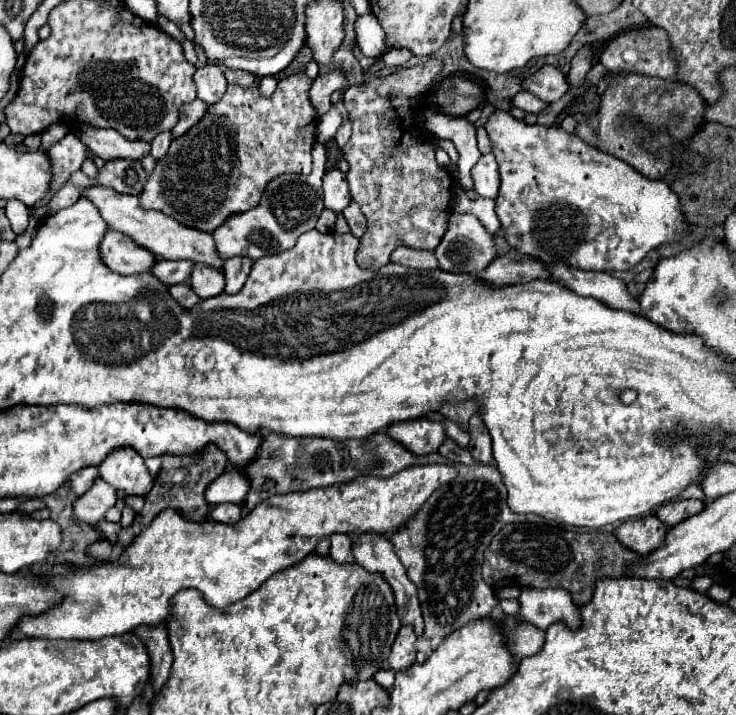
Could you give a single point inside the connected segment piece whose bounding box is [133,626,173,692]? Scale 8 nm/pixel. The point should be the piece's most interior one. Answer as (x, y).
(155, 639)

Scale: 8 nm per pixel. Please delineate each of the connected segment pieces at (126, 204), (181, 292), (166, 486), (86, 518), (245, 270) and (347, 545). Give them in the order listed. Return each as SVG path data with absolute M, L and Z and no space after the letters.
M103 186L91 188L85 196L91 198L91 202L99 208L103 220L107 222L107 226L111 230L127 234L139 246L143 246L149 252L153 252L157 258L191 260L193 264L203 262L203 264L211 266L211 268L217 268L217 270L223 272L223 260L217 256L213 234L181 226L179 222L175 222L173 218L169 218L169 216L165 216L165 214L161 214L157 210L145 210L145 208L139 206L139 198L137 196L123 196L123 194L117 194L115 190L103 188Z
M177 284L177 286L169 286L171 296L179 302L179 306L183 308L193 308L197 302L201 302L201 298L191 290L189 284Z
M207 446L207 450L203 452L201 458L193 460L193 458L185 458L185 456L163 456L163 466L161 466L161 472L157 474L155 478L155 486L153 490L149 492L149 498L145 498L145 506L143 510L139 512L139 516L133 520L133 524L129 528L123 528L119 534L117 534L117 542L127 548L131 546L131 542L141 534L141 530L145 530L153 518L165 510L165 508L173 508L173 510L179 510L189 522L205 522L207 520L207 512L209 512L209 506L205 502L205 488L217 478L223 474L225 470L225 464L227 464L227 456L217 450L215 446Z
M97 478L93 482L93 486L75 500L73 504L73 514L77 520L87 522L89 526L97 524L99 520L103 520L105 512L115 506L115 488L109 486L103 478Z
M227 258L225 260L225 292L233 294L235 290L241 290L245 284L249 272L251 272L253 260L249 258Z
M333 534L329 540L331 540L331 556L335 562L339 562L339 564L355 562L355 558L351 554L351 542L345 534Z

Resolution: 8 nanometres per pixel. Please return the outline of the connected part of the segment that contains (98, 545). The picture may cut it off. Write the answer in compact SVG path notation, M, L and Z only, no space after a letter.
M103 538L103 540L95 542L93 546L89 546L89 554L99 556L99 558L107 558L111 554L111 548L113 548L113 544L107 538Z

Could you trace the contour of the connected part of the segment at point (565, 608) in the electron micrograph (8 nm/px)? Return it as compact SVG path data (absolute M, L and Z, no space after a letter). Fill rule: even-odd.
M523 588L519 602L521 602L519 618L541 630L547 630L555 622L563 622L571 630L577 630L581 626L579 608L573 604L571 594L567 590Z

